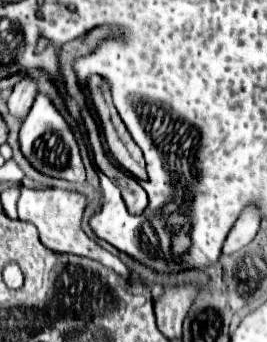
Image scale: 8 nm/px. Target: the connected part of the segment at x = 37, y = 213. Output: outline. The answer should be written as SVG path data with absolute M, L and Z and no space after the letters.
M22 187L22 195L18 199L18 219L22 221L30 221L36 225L38 233L40 233L40 241L44 247L48 247L50 251L58 251L58 253L72 253L72 255L82 255L88 259L94 259L98 263L102 263L104 267L116 271L116 275L120 275L122 279L130 277L130 271L124 267L124 263L104 251L94 239L90 239L82 227L80 227L80 219L86 207L86 197L78 191L64 191L64 189L30 189L30 187Z

